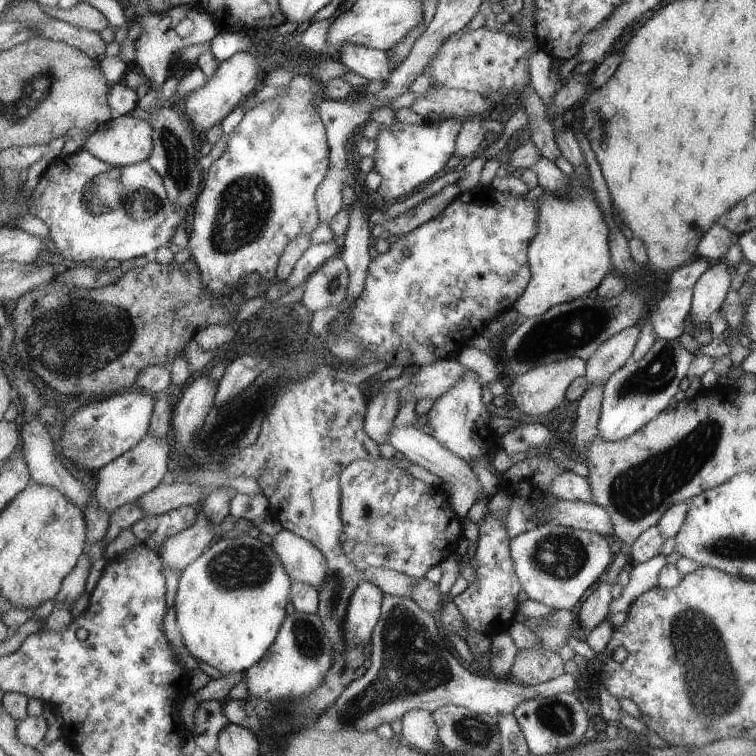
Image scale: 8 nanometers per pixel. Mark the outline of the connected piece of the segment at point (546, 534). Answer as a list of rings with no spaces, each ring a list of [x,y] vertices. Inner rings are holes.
[[[550,523],[539,524],[517,535],[510,546],[522,590],[528,599],[547,605],[551,610],[572,611],[614,561],[611,544],[604,535]]]

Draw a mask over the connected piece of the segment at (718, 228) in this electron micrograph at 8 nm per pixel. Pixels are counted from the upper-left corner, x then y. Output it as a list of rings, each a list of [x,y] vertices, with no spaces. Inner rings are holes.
[[[716,223],[701,240],[698,254],[711,262],[724,259],[725,254],[731,250],[731,246],[740,243],[740,238],[725,226]]]

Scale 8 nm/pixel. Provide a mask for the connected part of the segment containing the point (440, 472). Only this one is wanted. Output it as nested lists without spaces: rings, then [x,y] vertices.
[[[416,425],[405,426],[405,428],[393,427],[390,431],[389,444],[394,447],[398,452],[402,453],[411,464],[420,465],[433,475],[439,477],[441,482],[445,482],[453,485],[452,494],[452,508],[453,511],[461,518],[465,520],[471,506],[477,502],[477,500],[488,501],[491,497],[487,492],[483,490],[475,470],[465,461],[446,450],[432,435],[429,435],[426,430],[422,430]]]

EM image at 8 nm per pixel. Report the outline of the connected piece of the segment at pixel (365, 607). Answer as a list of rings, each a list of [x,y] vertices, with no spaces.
[[[363,582],[360,587],[356,589],[349,604],[348,616],[345,616],[344,619],[343,637],[345,644],[347,644],[349,648],[355,648],[355,646],[365,648],[367,644],[372,642],[375,628],[377,624],[380,623],[383,600],[383,590],[381,590],[379,586],[375,586],[375,584]]]

